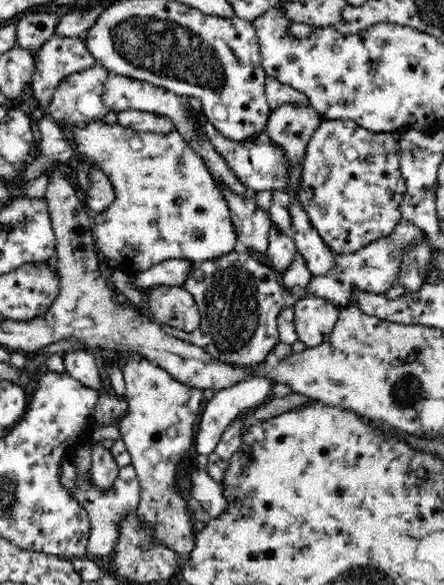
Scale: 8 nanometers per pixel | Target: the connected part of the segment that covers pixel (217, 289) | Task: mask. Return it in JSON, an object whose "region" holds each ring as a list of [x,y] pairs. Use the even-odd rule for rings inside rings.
{"region":[[[235,250],[217,260],[205,260],[191,268],[189,278],[181,284],[201,310],[201,326],[193,334],[177,332],[169,324],[161,330],[183,342],[201,346],[207,354],[225,364],[253,368],[273,352],[279,340],[277,318],[285,306],[285,290],[277,280],[277,272],[263,260],[251,258],[247,252]]]}

